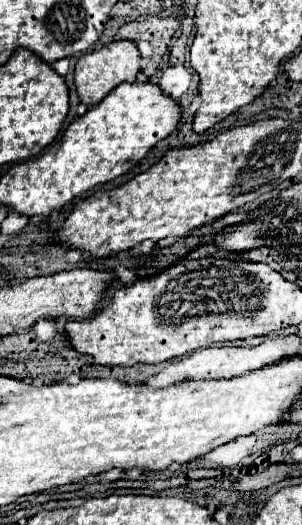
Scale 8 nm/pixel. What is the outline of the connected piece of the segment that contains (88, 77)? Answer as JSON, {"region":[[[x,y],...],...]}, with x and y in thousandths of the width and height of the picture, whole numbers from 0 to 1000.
{"region":[[[374,78],[328,97],[301,97],[275,105],[248,124],[248,166],[255,181],[275,200],[301,204],[321,200],[341,185],[368,177],[401,158],[447,158],[447,147],[460,139],[460,97],[440,78]]]}

